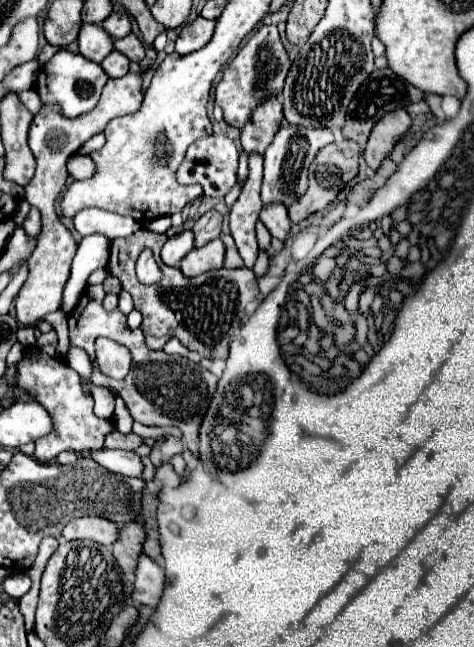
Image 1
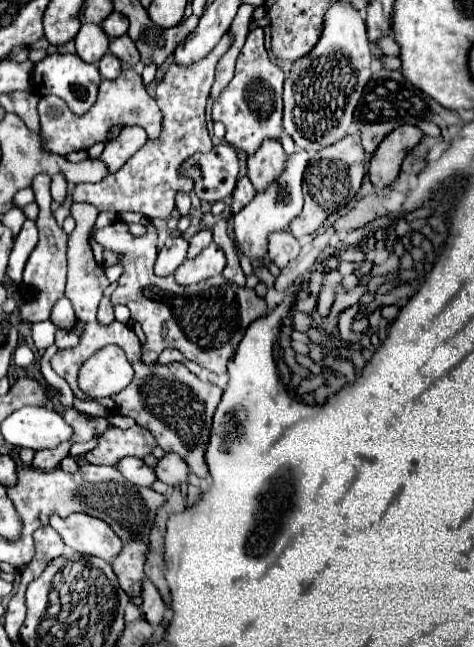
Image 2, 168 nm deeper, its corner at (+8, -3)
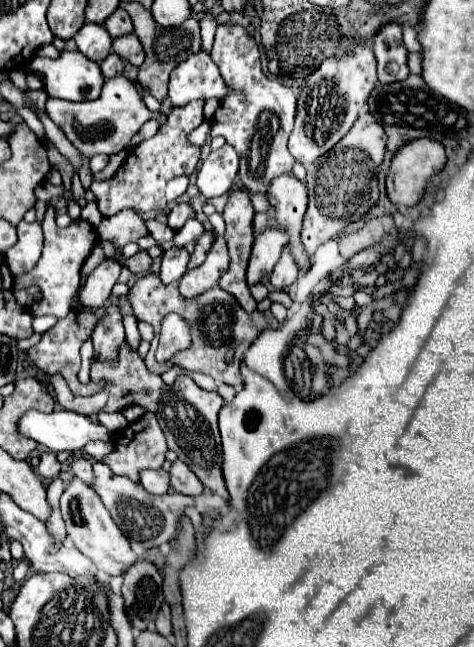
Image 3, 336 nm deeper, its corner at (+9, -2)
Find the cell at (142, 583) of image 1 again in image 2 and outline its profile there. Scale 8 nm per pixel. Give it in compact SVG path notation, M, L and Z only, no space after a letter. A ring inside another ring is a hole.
M145 578L145 582L143 582L143 606L141 606L141 616L143 616L149 624L157 626L157 624L161 624L163 614L165 614L165 604L163 604L163 600L161 600L157 588L151 584L151 580Z

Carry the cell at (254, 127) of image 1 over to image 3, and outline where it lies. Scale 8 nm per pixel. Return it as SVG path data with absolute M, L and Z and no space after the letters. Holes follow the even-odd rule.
M284 173L274 177L266 195L268 195L268 201L272 203L272 209L268 209L268 213L256 213L254 229L260 231L270 225L284 227L292 237L290 245L292 245L292 253L296 257L298 267L302 269L310 267L310 261L308 257L304 257L302 245L298 241L302 217L306 213L306 203L308 203L308 193L304 183L300 183L292 173Z

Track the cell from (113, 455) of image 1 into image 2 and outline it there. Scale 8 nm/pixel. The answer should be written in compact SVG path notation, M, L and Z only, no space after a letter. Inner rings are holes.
M123 458L119 464L119 470L121 474L131 482L131 484L137 484L137 486L151 486L157 476L153 476L153 468L147 466L143 460L139 458Z

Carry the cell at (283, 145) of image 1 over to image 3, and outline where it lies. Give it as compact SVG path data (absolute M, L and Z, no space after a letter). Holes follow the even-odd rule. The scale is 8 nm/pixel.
M268 227L264 231L254 233L250 263L248 263L248 285L258 283L264 275L268 275L278 257L282 247L288 243L288 233L282 227Z

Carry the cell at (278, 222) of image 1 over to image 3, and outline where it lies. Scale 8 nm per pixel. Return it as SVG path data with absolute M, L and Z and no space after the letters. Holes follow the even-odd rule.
M284 245L282 249L282 255L276 263L276 267L272 269L270 273L270 283L274 285L274 289L282 289L282 287L288 287L296 281L296 275L298 275L298 265L296 265L296 259L290 251L290 245Z

